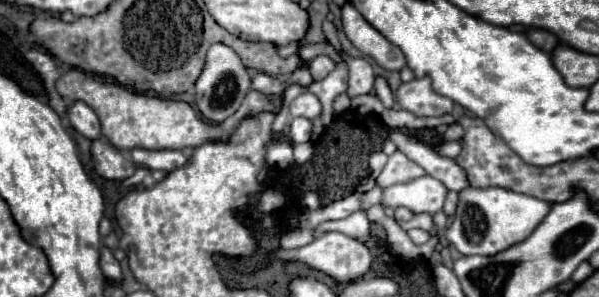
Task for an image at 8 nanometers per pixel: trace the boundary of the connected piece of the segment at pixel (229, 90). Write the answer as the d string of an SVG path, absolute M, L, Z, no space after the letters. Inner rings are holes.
M217 43L209 49L205 69L203 69L201 77L197 79L195 87L197 87L195 101L197 101L197 109L201 111L201 115L209 123L223 123L227 117L231 117L241 107L247 91L251 89L251 81L249 81L245 65L235 55L235 51L229 49L227 45Z

